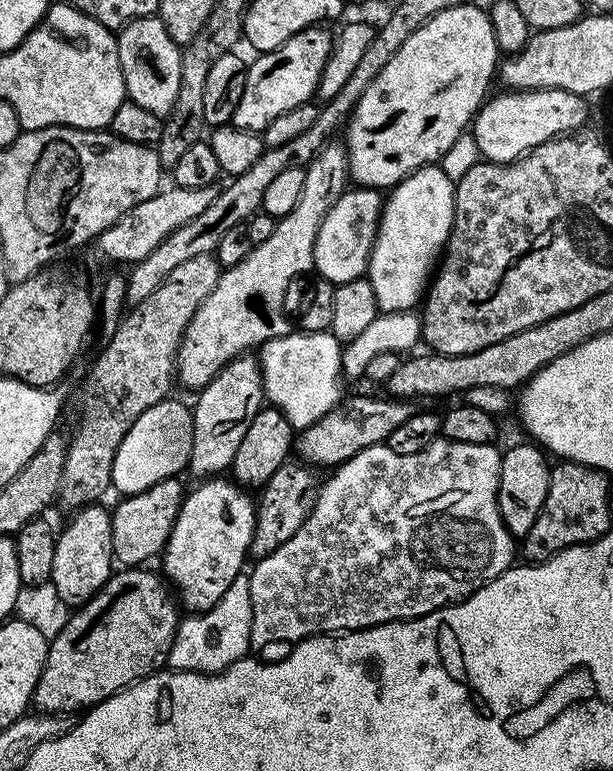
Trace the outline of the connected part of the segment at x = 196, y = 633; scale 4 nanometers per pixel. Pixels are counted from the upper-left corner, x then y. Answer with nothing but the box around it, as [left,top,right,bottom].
[167,575,252,672]

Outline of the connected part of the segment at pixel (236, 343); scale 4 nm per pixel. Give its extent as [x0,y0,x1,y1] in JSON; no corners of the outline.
[175,142,349,390]

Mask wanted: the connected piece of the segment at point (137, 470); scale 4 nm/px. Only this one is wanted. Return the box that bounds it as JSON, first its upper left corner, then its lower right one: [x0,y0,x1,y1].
[112,398,192,497]

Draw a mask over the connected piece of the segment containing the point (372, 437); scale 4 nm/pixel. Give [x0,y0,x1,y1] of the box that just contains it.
[294,396,414,468]

